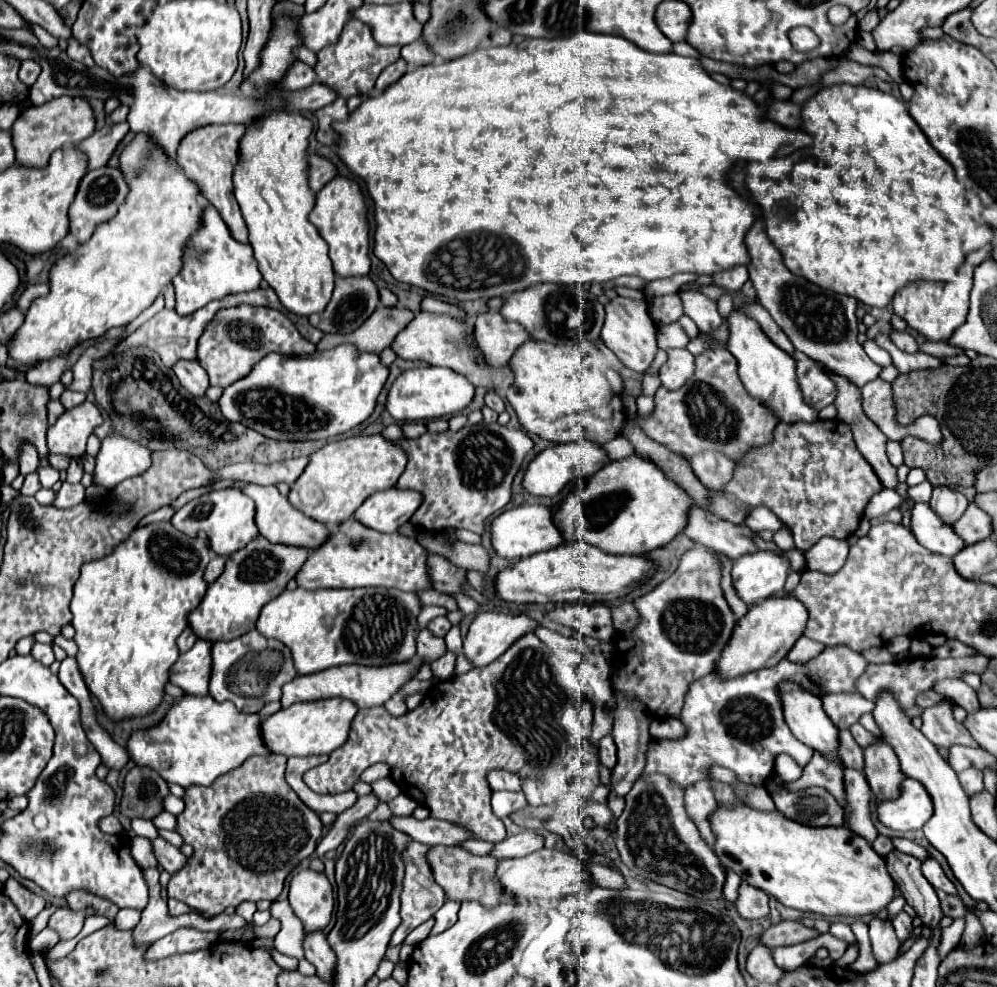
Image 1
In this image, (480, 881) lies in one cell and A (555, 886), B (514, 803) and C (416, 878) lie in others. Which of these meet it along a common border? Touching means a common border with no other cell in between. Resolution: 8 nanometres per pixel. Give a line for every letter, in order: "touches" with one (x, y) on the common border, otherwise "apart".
A: touches (498, 882)
B: apart
C: touches (433, 875)

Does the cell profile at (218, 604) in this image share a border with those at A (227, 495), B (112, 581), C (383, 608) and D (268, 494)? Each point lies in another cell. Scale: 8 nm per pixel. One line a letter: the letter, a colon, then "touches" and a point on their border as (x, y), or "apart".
A: touches (244, 546)
B: touches (197, 605)
C: touches (264, 605)
D: touches (283, 544)

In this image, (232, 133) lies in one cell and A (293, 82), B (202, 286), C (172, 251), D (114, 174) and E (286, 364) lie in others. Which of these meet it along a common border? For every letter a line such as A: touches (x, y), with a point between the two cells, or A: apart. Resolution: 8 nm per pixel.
A: apart
B: touches (225, 222)
C: touches (191, 178)
D: apart
E: apart

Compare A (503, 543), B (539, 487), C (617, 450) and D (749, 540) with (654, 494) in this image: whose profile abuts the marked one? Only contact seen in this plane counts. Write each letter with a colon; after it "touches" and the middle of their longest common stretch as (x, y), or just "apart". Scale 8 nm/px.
A: touches (556, 526)
B: touches (599, 469)
C: touches (621, 459)
D: touches (686, 517)

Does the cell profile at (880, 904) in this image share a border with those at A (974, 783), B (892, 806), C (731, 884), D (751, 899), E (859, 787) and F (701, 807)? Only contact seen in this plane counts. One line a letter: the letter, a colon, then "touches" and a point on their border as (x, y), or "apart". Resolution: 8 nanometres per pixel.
A: apart
B: apart
C: touches (734, 871)
D: touches (756, 887)
E: touches (857, 834)
F: touches (713, 828)

